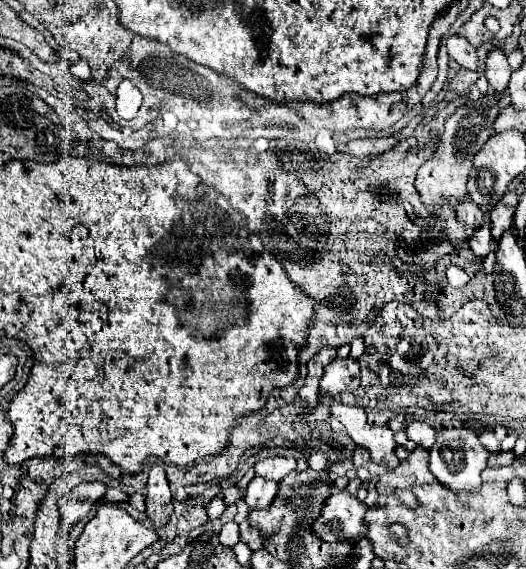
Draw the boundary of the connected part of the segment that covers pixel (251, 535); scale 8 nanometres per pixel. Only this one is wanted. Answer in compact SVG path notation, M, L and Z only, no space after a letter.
M244 520L240 522L240 540L246 542L252 550L260 550L262 544L264 544L264 536L260 530L256 528L250 528L250 524Z

